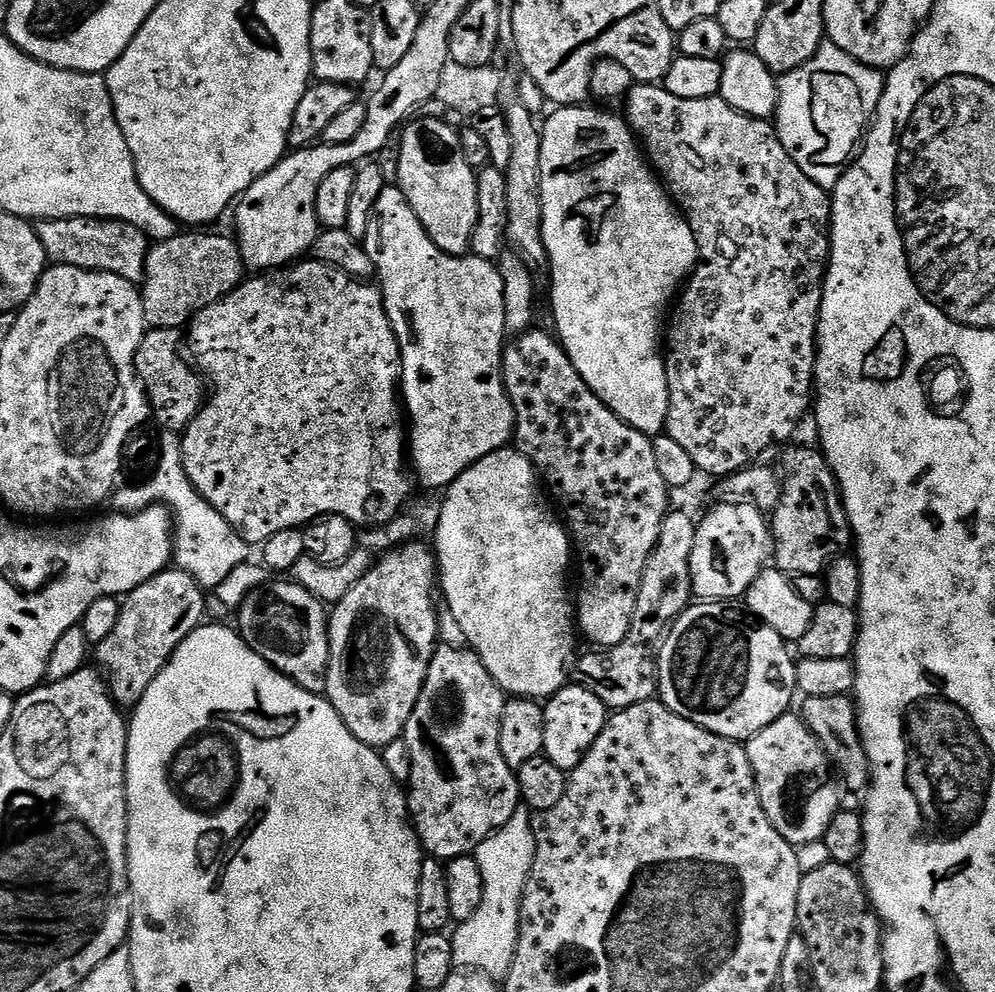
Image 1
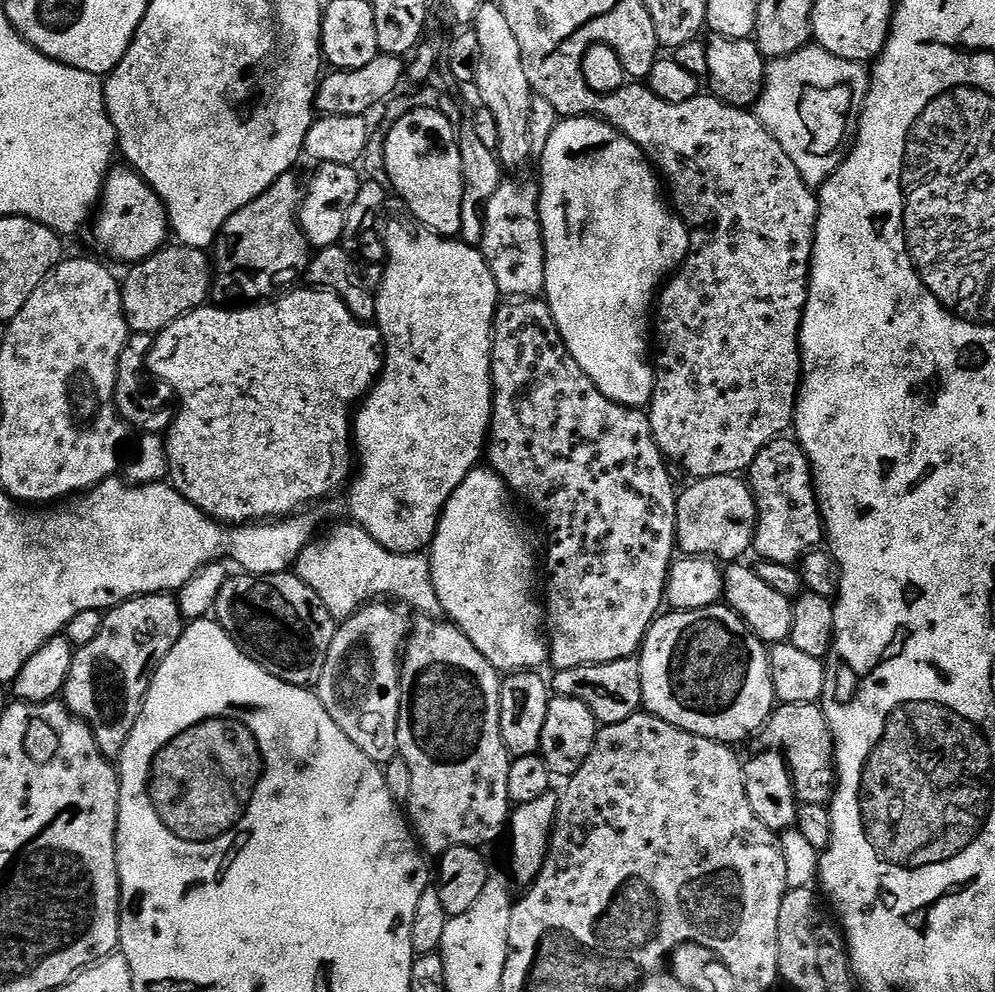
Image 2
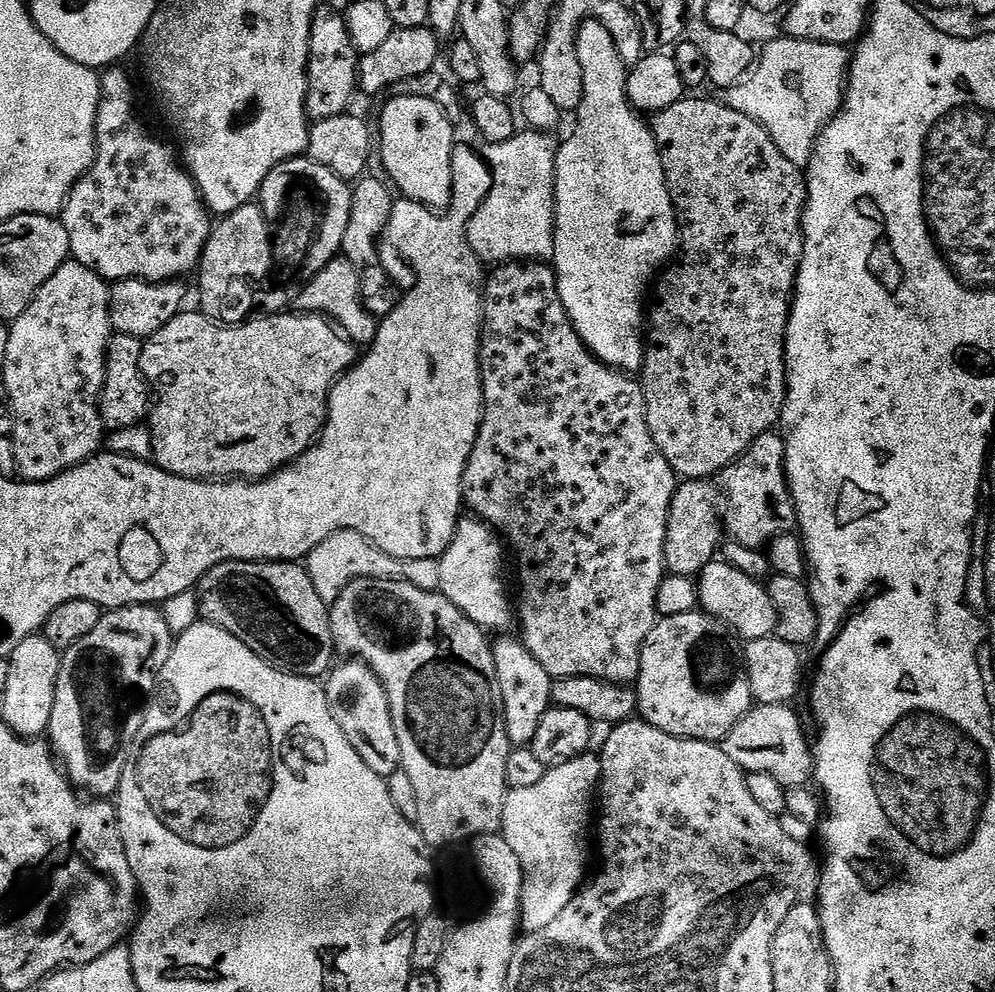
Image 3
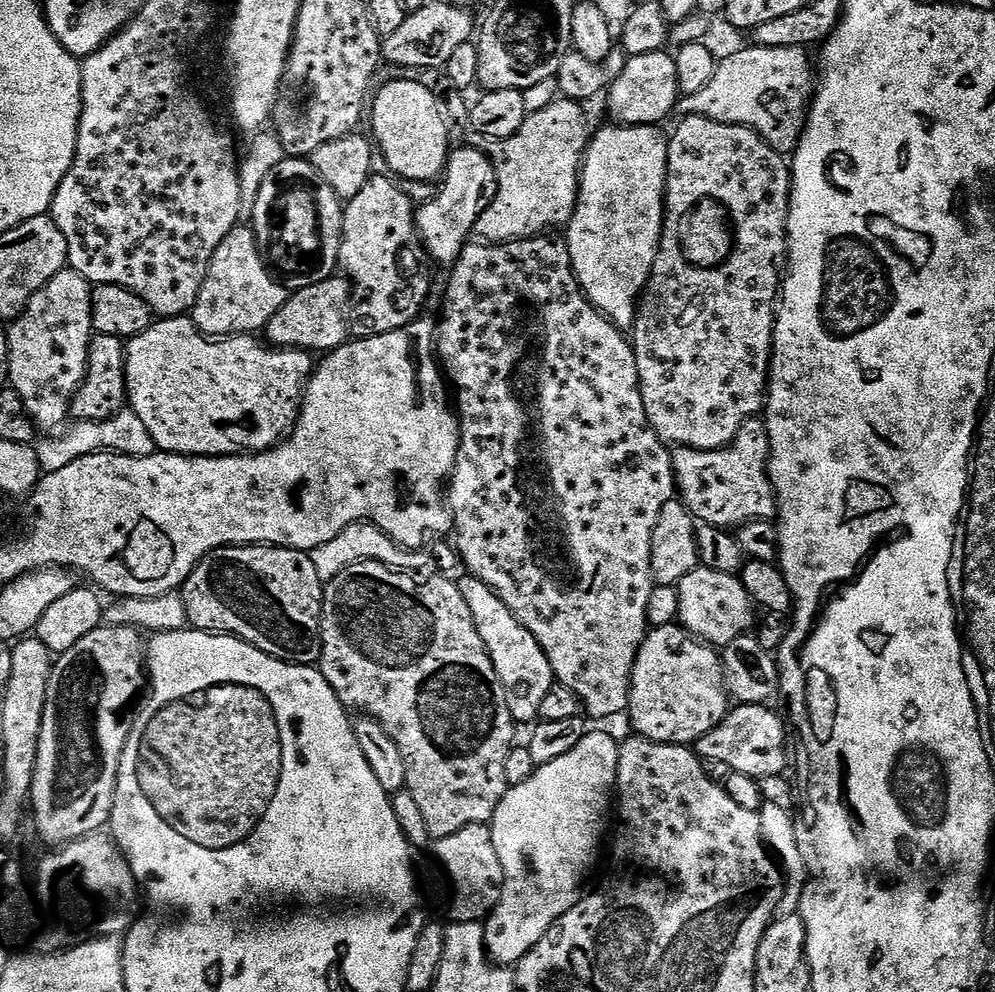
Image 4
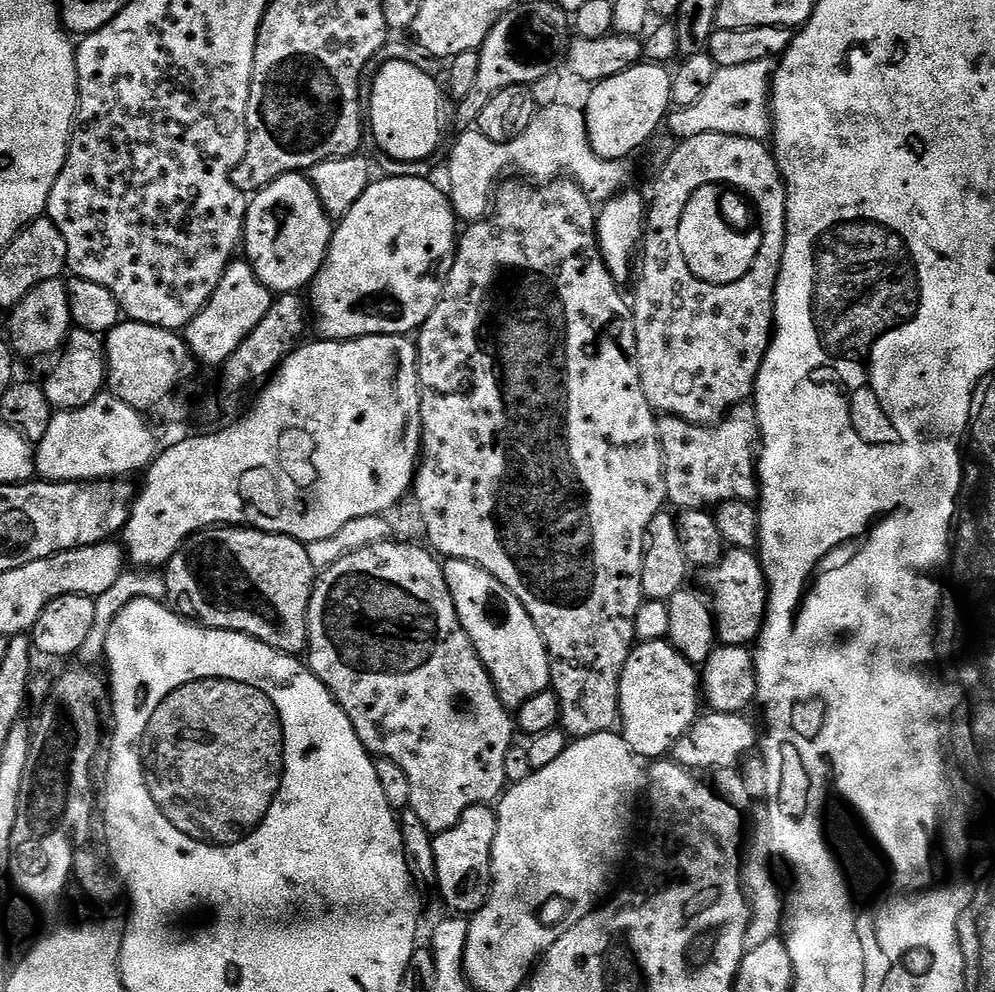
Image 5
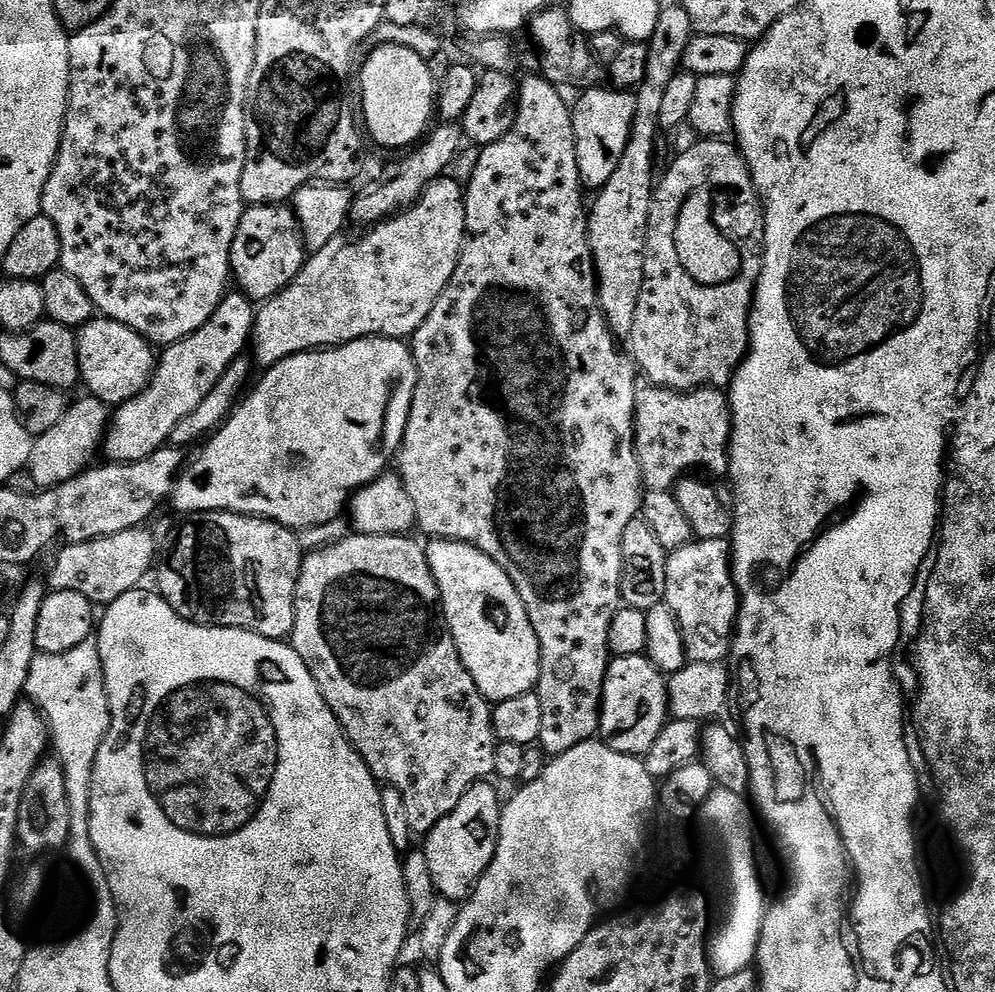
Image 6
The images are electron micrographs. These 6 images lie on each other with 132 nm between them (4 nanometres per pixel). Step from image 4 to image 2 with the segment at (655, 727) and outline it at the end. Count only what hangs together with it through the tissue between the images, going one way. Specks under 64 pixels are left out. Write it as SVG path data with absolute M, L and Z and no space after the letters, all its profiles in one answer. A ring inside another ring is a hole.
M724 602L711 604L710 607L703 608L702 610L690 610L689 612L672 610L669 613L669 616L667 614L657 616L656 621L648 627L648 632L644 636L644 643L638 653L640 669L642 670L643 707L651 712L653 716L657 716L674 726L678 726L683 732L698 734L702 738L717 740L719 744L736 746L739 745L739 740L744 740L747 736L755 737L760 729L764 727L764 723L771 718L778 704L776 691L774 690L774 678L772 677L772 661L769 649L764 641L759 640L755 632L748 627L745 620Z

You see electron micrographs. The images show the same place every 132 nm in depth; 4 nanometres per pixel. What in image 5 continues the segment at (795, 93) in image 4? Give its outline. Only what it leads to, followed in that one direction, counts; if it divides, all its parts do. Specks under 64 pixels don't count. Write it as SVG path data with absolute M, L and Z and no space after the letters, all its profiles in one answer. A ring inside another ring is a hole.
M769 61L750 62L746 66L717 68L710 86L690 106L669 111L666 117L666 132L677 141L698 138L698 134L730 134L751 140L763 141L770 132L770 64Z

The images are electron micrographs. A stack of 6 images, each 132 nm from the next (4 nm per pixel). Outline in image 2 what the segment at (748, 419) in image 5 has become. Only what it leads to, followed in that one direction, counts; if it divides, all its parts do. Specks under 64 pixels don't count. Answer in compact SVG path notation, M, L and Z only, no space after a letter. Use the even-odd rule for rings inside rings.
M771 440L760 451L758 458L754 458L746 479L756 495L756 509L760 511L754 552L760 555L761 561L796 566L809 552L821 547L820 539L825 539L826 525L820 514L812 463L808 461L799 440Z

